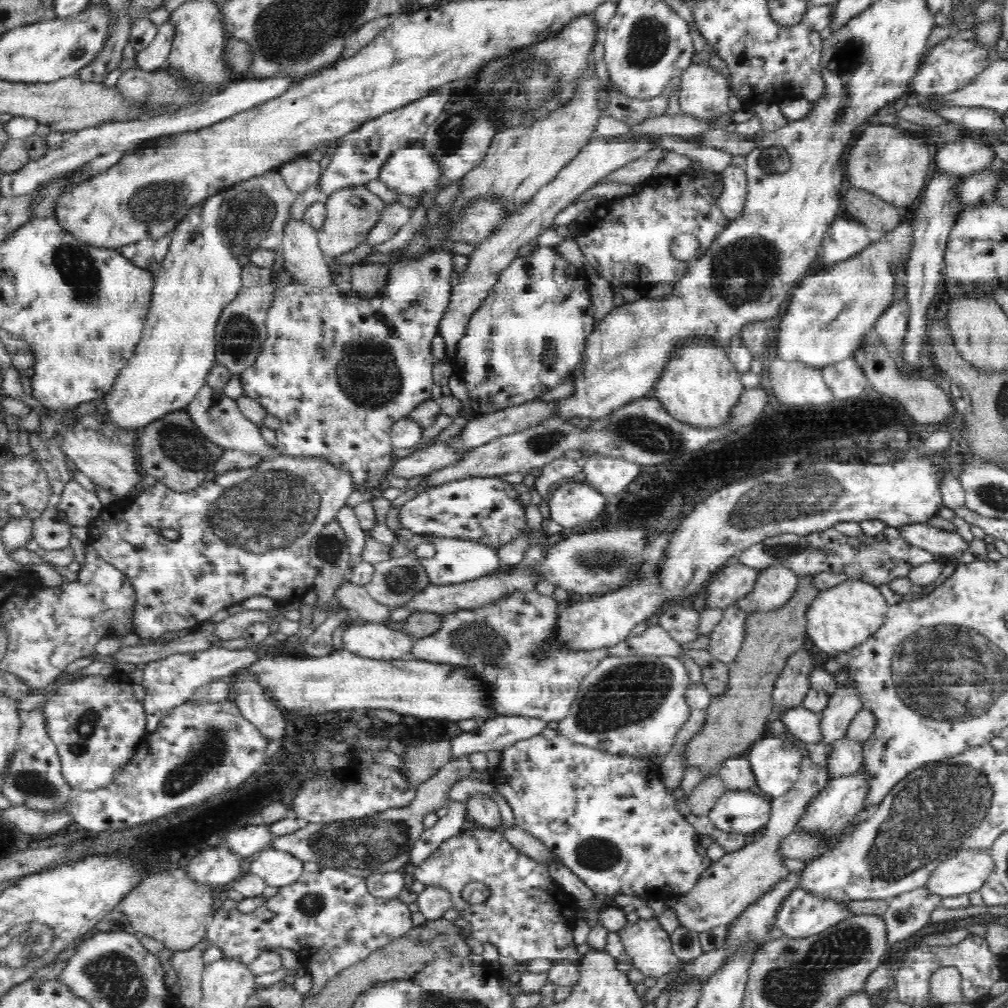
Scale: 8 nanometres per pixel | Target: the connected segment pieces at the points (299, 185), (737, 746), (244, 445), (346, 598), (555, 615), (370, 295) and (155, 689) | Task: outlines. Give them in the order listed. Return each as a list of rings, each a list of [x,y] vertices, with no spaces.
[[[301,156],[280,166],[278,173],[286,182],[288,189],[297,194],[318,184],[323,170],[317,161],[311,161],[307,156]]]
[[[813,574],[802,575],[799,578],[798,589],[792,599],[777,610],[754,612],[754,618],[750,618],[750,642],[746,642],[746,650],[742,650],[742,658],[738,658],[738,666],[727,666],[729,679],[726,690],[711,700],[706,709],[705,723],[702,730],[688,742],[686,762],[688,766],[700,768],[706,776],[720,772],[722,764],[732,756],[742,756],[742,752],[753,745],[760,736],[764,736],[764,729],[768,729],[766,720],[770,718],[771,694],[774,688],[774,678],[786,665],[787,659],[802,648],[807,639],[806,613],[810,604],[819,596],[821,590],[815,586]]]
[[[207,384],[204,385],[185,409],[190,415],[190,419],[198,427],[200,434],[206,436],[206,439],[224,448],[224,450],[243,450],[248,454],[259,454],[264,461],[272,460],[279,455],[277,447],[270,445],[262,437],[261,426],[244,417],[238,409],[236,401],[228,397],[223,389],[212,389]]]
[[[346,581],[339,586],[335,600],[342,606],[348,606],[355,613],[355,619],[363,622],[382,623],[390,620],[390,609],[372,599],[365,587]]]
[[[516,591],[510,592],[506,598],[500,600],[496,603],[491,603],[490,605],[480,606],[480,608],[473,608],[472,610],[459,610],[453,613],[446,613],[442,615],[442,626],[430,636],[424,638],[419,638],[415,641],[413,649],[410,652],[410,658],[415,661],[430,662],[434,665],[446,664],[454,667],[454,669],[462,669],[468,674],[473,674],[474,680],[478,680],[479,684],[483,686],[483,692],[485,692],[485,700],[487,700],[487,710],[489,710],[489,715],[485,720],[493,720],[494,717],[536,717],[546,721],[547,723],[560,722],[563,718],[568,716],[570,708],[577,697],[577,692],[579,691],[579,686],[581,685],[581,680],[590,673],[604,660],[604,658],[609,658],[611,652],[606,648],[600,648],[596,650],[569,650],[569,647],[565,645],[548,645],[546,640],[554,640],[554,634],[556,634],[556,628],[558,628],[558,618],[560,618],[560,613],[558,613],[558,604],[556,600],[552,600],[554,597],[543,596],[538,594],[537,591]]]
[[[354,263],[351,266],[351,288],[359,300],[372,300],[384,289],[390,269],[378,263]]]
[[[211,647],[204,651],[172,654],[166,658],[148,662],[146,668],[143,669],[142,683],[145,688],[143,707],[146,711],[147,732],[152,732],[169,710],[190,701],[200,686],[212,682],[216,678],[229,678],[234,672],[250,667],[252,663],[265,656],[263,650],[261,648],[255,651],[248,647],[242,648],[242,650]]]

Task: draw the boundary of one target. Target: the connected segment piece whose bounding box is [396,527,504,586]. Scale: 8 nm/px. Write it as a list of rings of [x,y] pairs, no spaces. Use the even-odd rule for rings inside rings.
[[[402,527],[396,534],[398,543],[408,549],[407,557],[416,559],[426,570],[431,584],[436,586],[458,585],[460,583],[476,580],[482,576],[498,570],[501,564],[496,548],[491,548],[482,542],[469,542],[468,540],[456,540],[454,538],[435,538],[434,536],[419,536]],[[422,543],[432,543],[436,549],[434,558],[418,558],[415,550]]]

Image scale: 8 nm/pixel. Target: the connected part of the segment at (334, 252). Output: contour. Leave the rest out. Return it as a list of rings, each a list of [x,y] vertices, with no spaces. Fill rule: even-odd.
[[[366,185],[338,189],[324,200],[327,210],[325,223],[317,230],[319,245],[328,258],[340,256],[348,250],[366,242],[368,233],[378,224],[382,211],[388,205],[381,197],[372,193]],[[350,197],[360,198],[360,206],[350,203]]]

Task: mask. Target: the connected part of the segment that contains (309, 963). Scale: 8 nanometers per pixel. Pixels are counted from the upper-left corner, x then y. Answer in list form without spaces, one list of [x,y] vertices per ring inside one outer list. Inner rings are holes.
[[[304,862],[302,876],[288,886],[280,887],[276,895],[270,897],[253,912],[241,912],[237,908],[224,910],[220,907],[208,918],[205,938],[210,944],[222,950],[224,959],[232,959],[249,965],[261,952],[288,948],[309,969],[312,987],[309,996],[318,994],[324,986],[341,970],[356,965],[374,950],[378,950],[394,939],[404,936],[412,927],[408,905],[398,897],[384,899],[369,893],[364,877],[354,876],[339,868],[322,866],[318,862]]]

